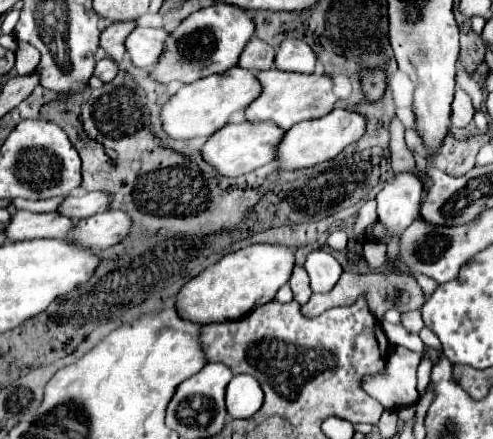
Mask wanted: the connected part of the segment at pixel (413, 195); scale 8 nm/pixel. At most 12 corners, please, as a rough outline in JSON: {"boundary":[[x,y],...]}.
{"boundary":[[397,172],[377,194],[379,220],[401,234],[419,214],[423,184]]}

